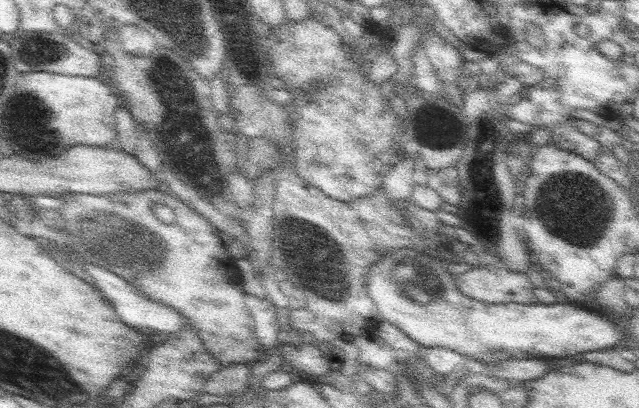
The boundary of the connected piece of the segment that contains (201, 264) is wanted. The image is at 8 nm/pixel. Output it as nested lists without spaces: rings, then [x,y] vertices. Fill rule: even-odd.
[[[148,189],[140,193],[112,193],[112,195],[56,195],[64,199],[64,205],[56,209],[64,219],[64,231],[70,235],[70,243],[74,253],[86,263],[108,269],[136,289],[140,289],[154,303],[164,303],[166,307],[174,307],[186,319],[190,319],[192,327],[204,341],[210,355],[220,363],[220,367],[228,367],[230,363],[248,363],[260,361],[266,357],[264,347],[256,341],[256,323],[252,313],[246,307],[246,293],[242,291],[240,273],[236,269],[236,261],[226,251],[226,239],[220,231],[200,213],[196,213],[190,205],[180,201],[176,195],[164,189]],[[156,205],[168,205],[176,219],[170,225],[164,225],[156,219]]]

